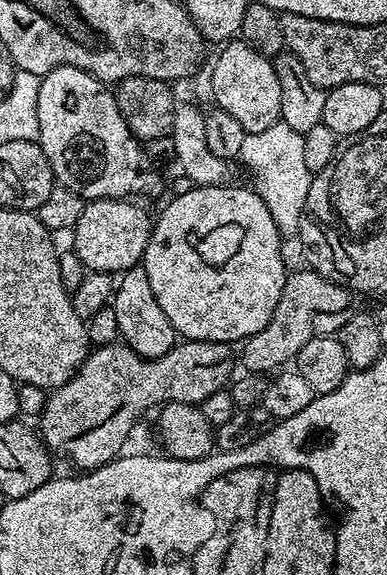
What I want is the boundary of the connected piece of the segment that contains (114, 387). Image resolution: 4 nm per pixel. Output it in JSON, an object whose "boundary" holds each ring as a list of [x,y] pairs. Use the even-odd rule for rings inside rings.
{"boundary":[[[186,339],[177,343],[173,348],[167,352],[164,356],[159,356],[157,358],[141,358],[139,355],[131,349],[129,346],[122,342],[116,342],[111,345],[98,346],[94,347],[88,357],[85,358],[84,364],[80,366],[77,371],[74,371],[74,374],[67,382],[63,384],[55,391],[52,391],[47,397],[44,406],[44,411],[39,415],[39,433],[42,437],[42,441],[50,449],[52,453],[65,454],[66,458],[71,460],[76,466],[76,469],[88,472],[93,469],[97,469],[100,466],[105,466],[106,463],[112,462],[114,458],[118,457],[124,450],[122,450],[137,418],[145,410],[151,408],[154,409],[160,404],[167,402],[175,403],[191,403],[193,405],[200,405],[203,400],[208,396],[211,396],[212,393],[217,392],[221,389],[224,389],[230,378],[231,374],[231,350],[232,347],[228,343],[223,342],[211,342],[211,341],[195,341],[193,339]]]}

